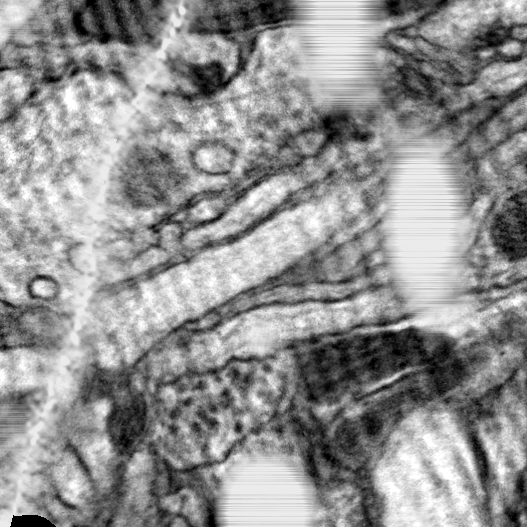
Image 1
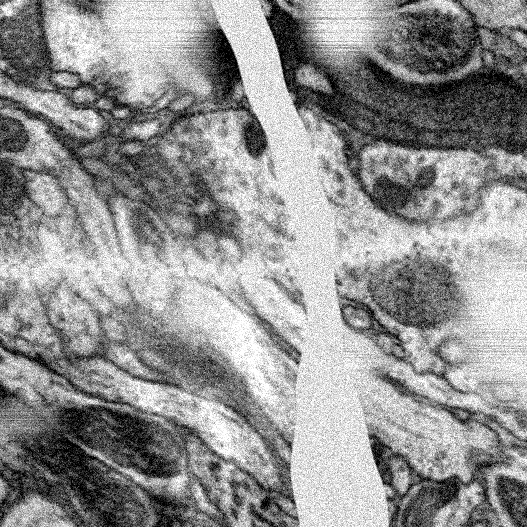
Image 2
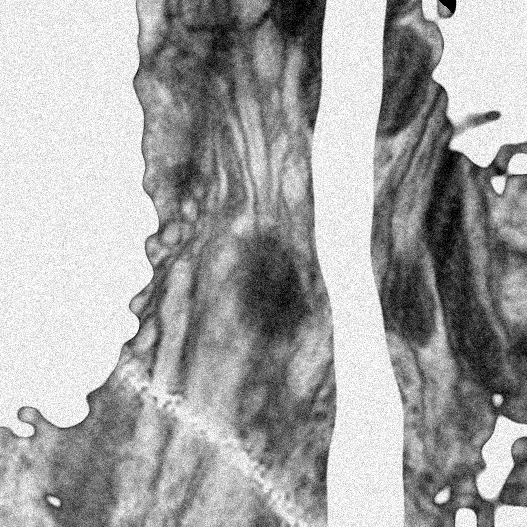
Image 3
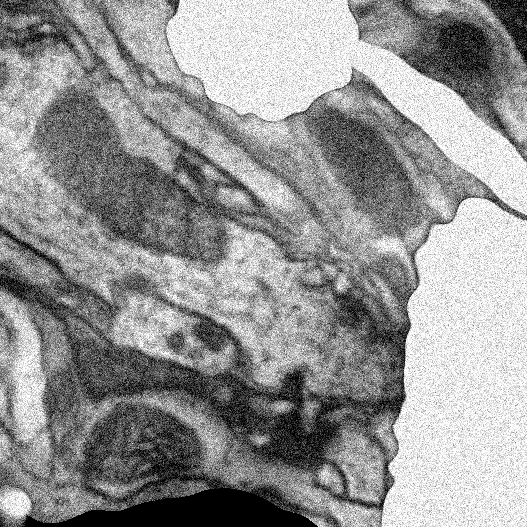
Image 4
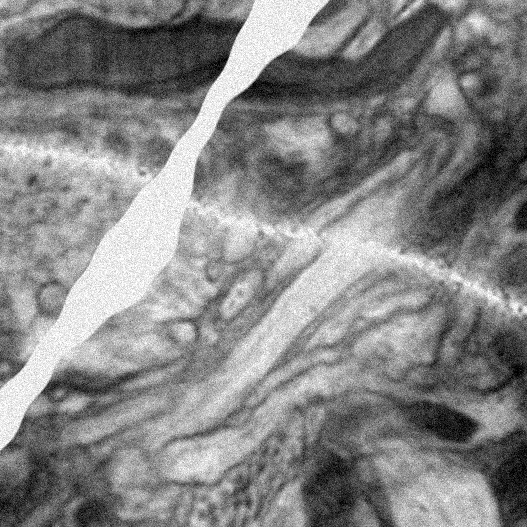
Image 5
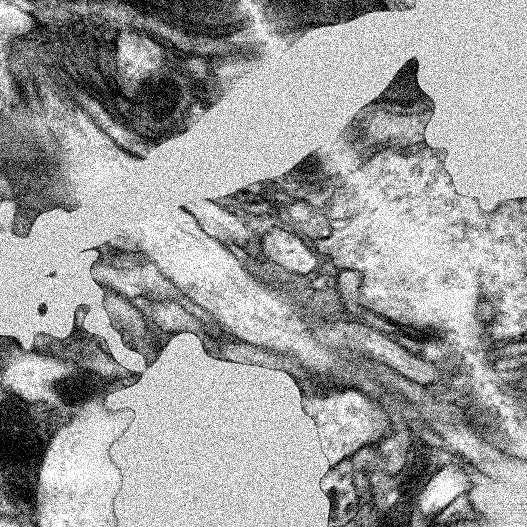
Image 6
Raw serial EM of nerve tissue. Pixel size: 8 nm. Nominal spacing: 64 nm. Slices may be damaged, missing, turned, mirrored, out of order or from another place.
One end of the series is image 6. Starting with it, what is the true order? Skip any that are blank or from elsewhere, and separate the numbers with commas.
6, 5, 1, 2, 3, 4

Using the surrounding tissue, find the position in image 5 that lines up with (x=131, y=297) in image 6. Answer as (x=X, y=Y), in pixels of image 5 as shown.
(x=369, y=321)

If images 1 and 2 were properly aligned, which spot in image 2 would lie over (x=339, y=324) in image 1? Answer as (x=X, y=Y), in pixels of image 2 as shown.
(x=145, y=403)

